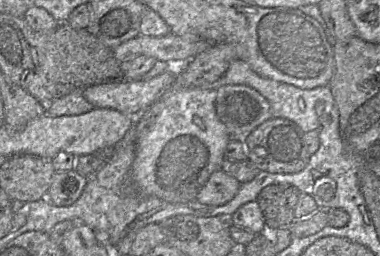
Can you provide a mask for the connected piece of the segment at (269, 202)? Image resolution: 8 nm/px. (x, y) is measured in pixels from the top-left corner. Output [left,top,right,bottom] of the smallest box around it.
[257,184,301,232]

